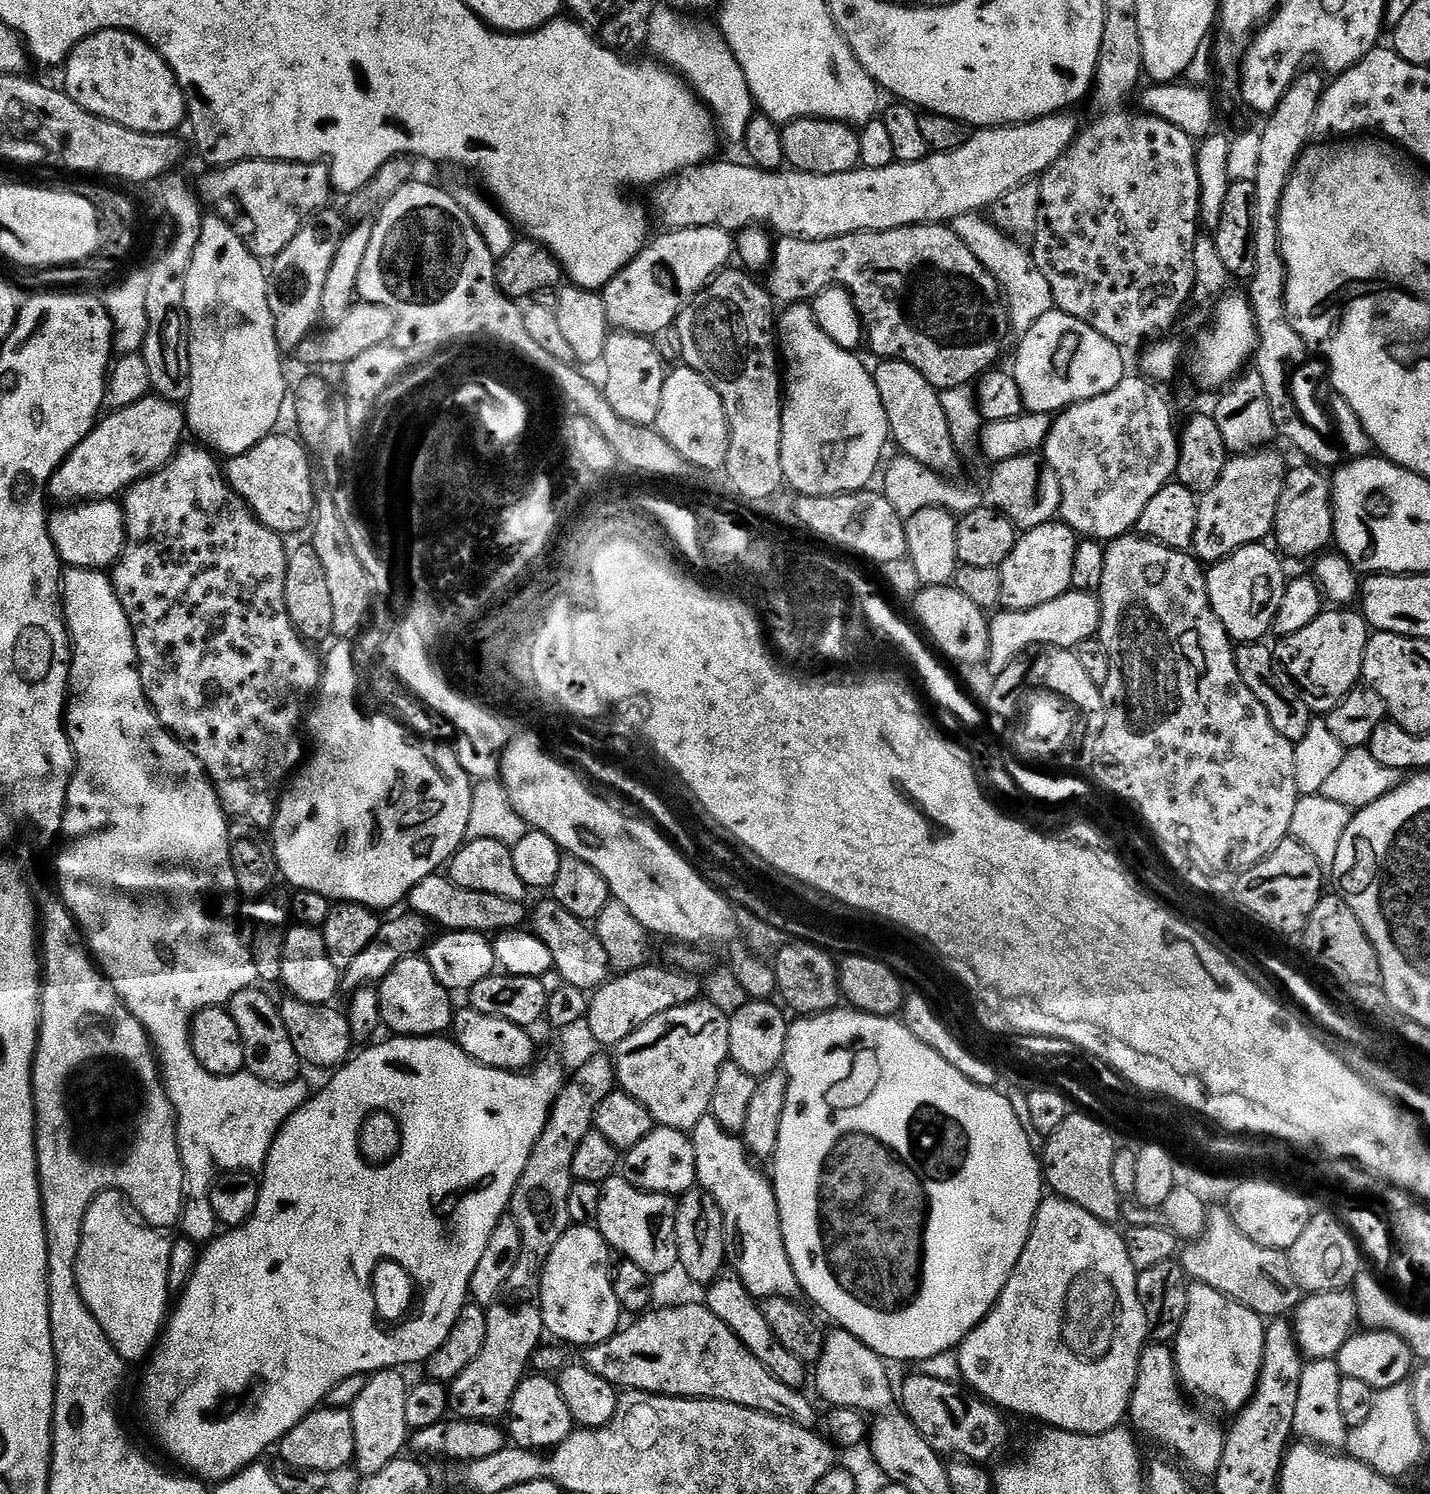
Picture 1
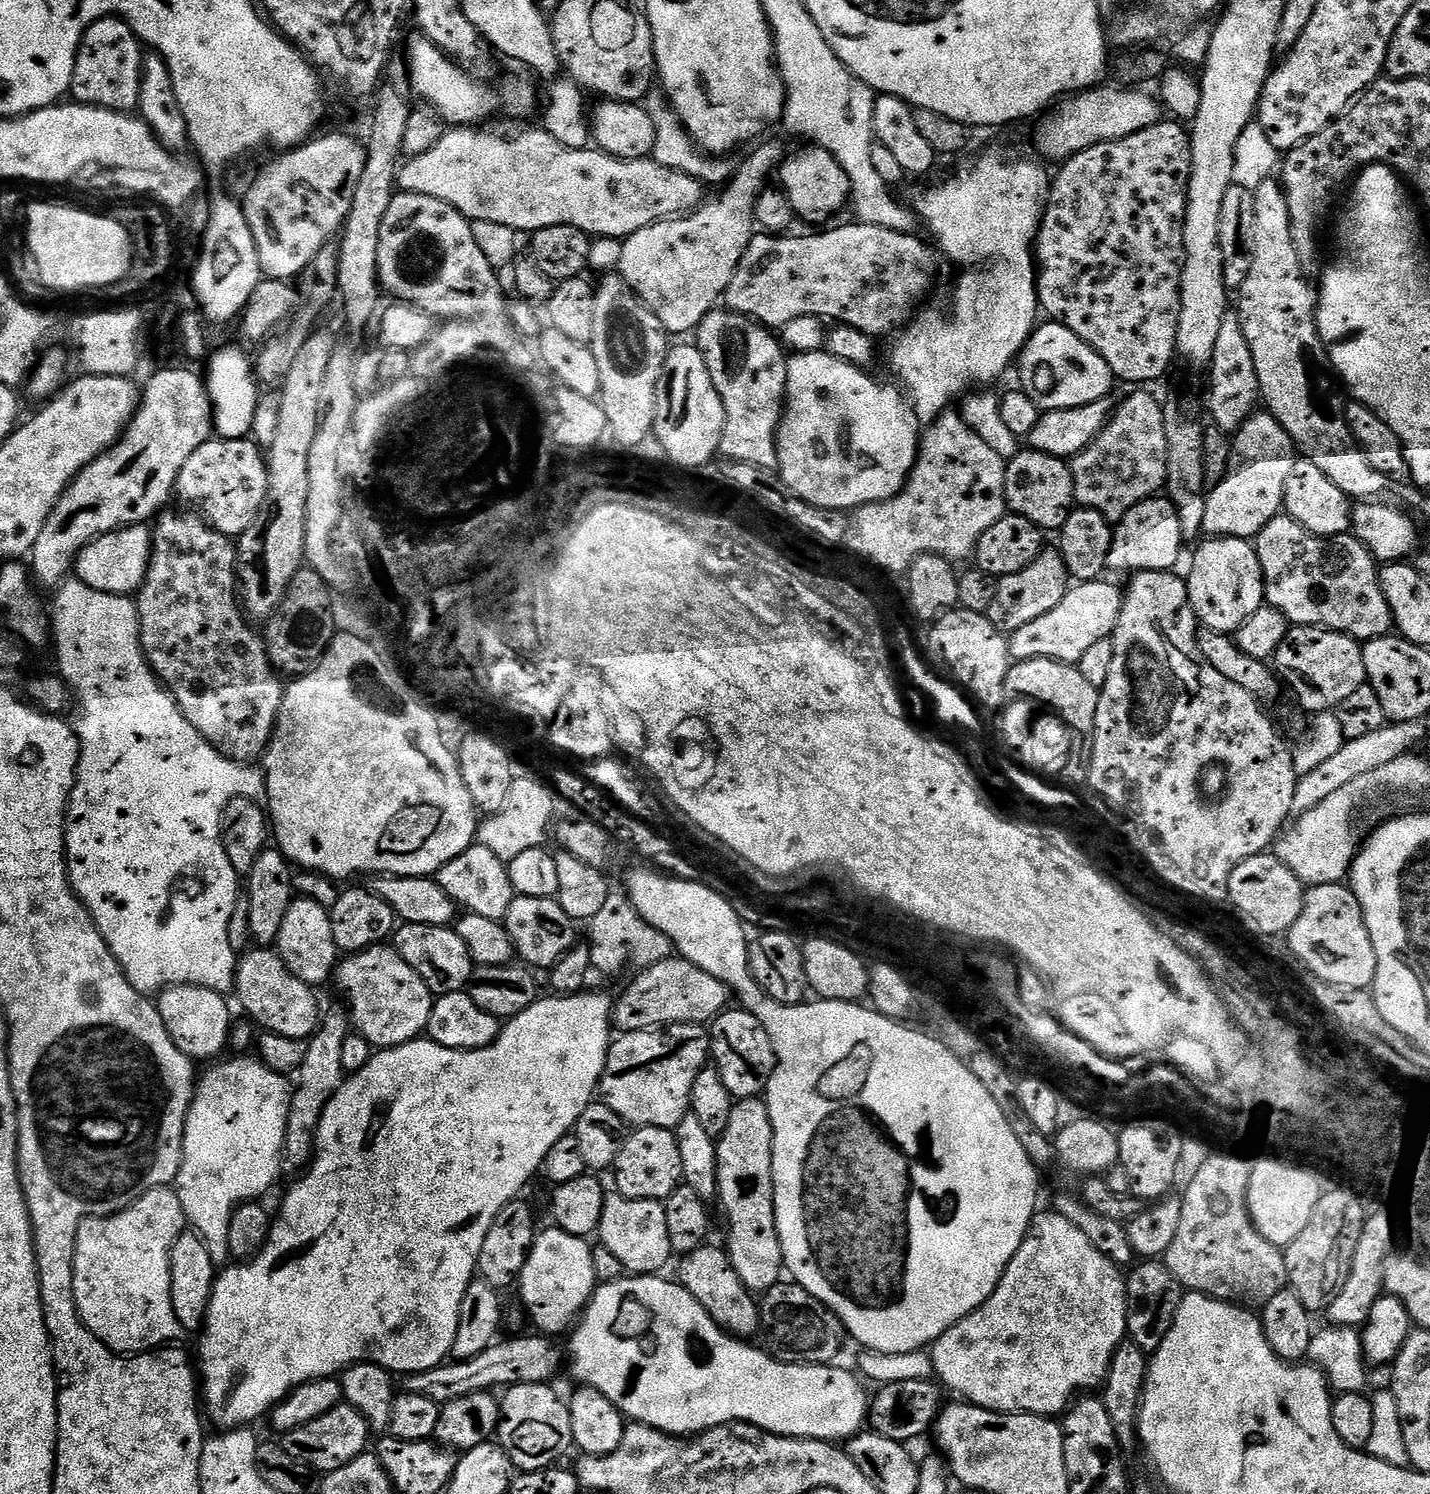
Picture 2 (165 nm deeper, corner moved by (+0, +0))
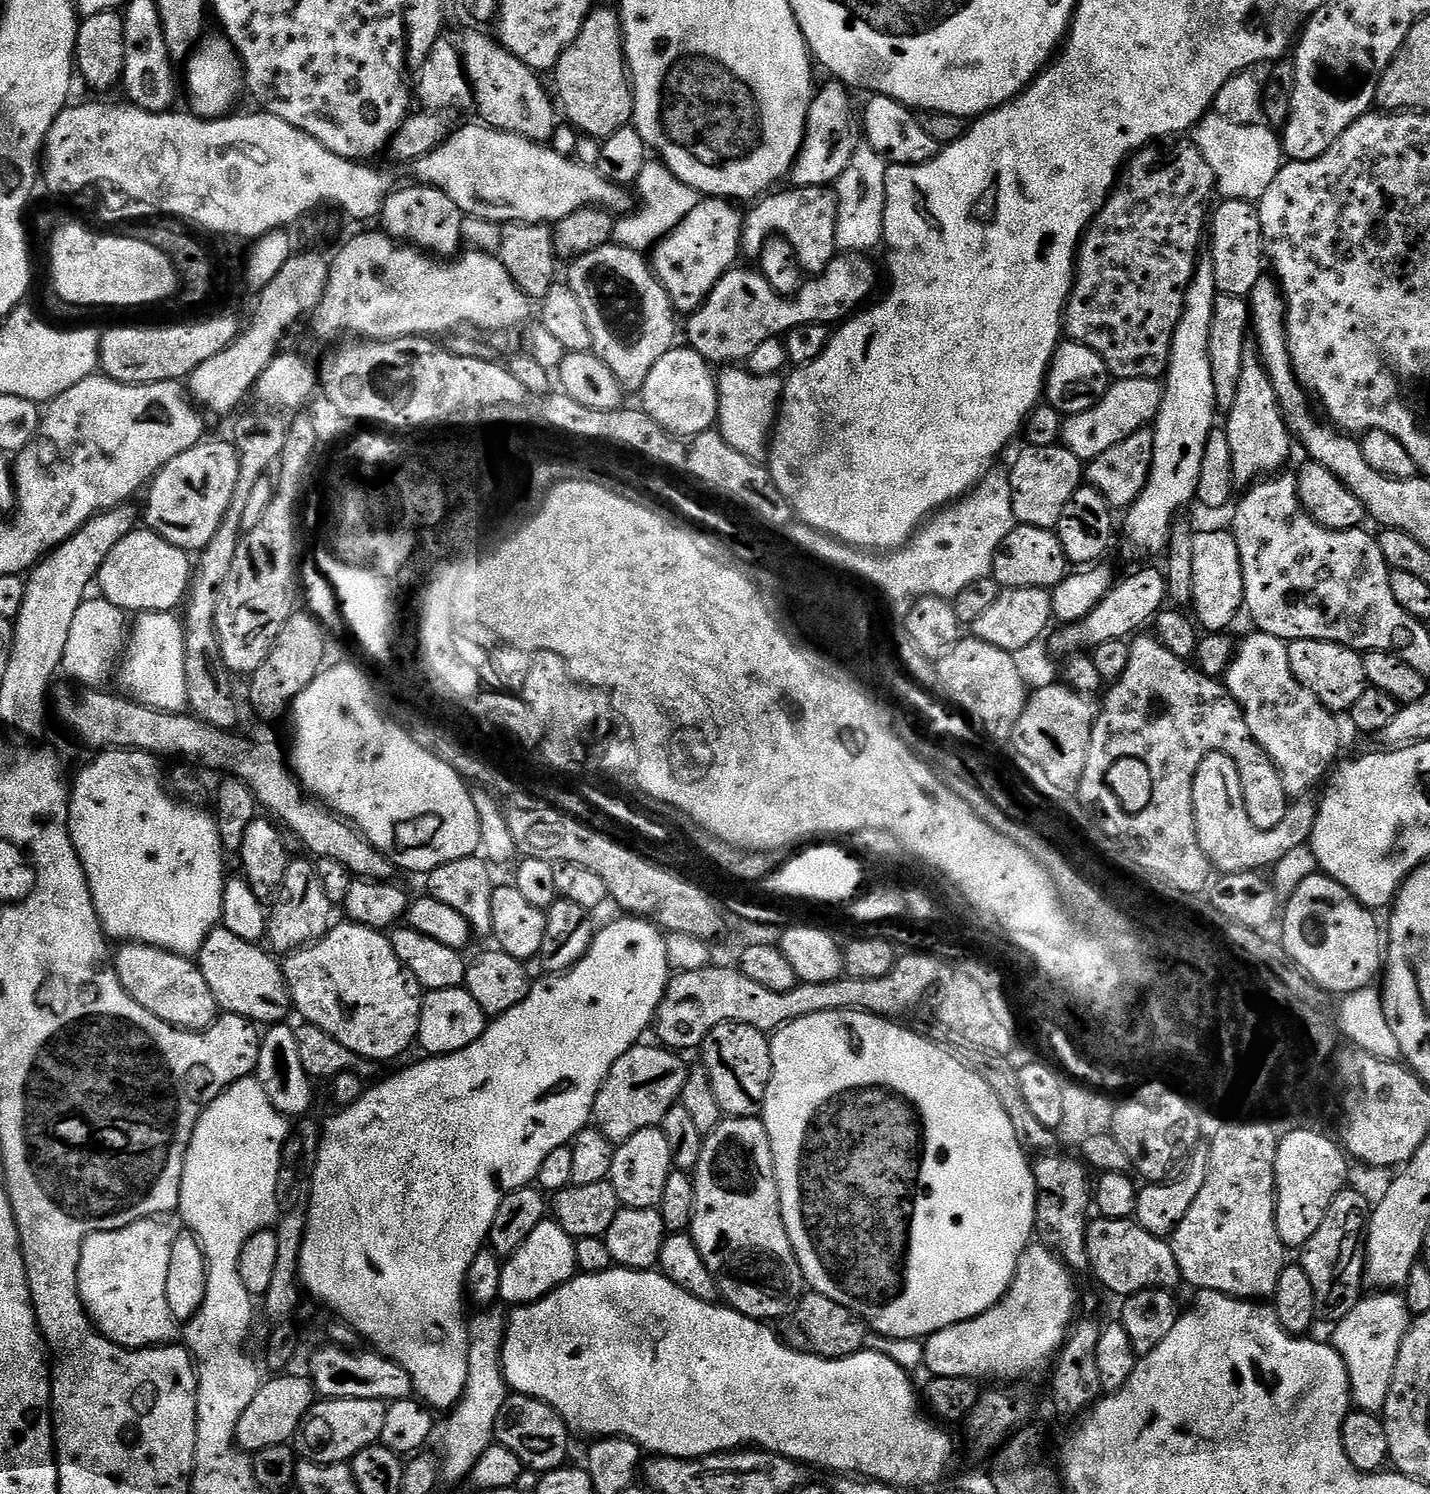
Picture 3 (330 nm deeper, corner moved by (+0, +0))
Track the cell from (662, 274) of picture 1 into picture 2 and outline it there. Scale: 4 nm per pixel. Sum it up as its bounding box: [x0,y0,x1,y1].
[618,144,782,333]

